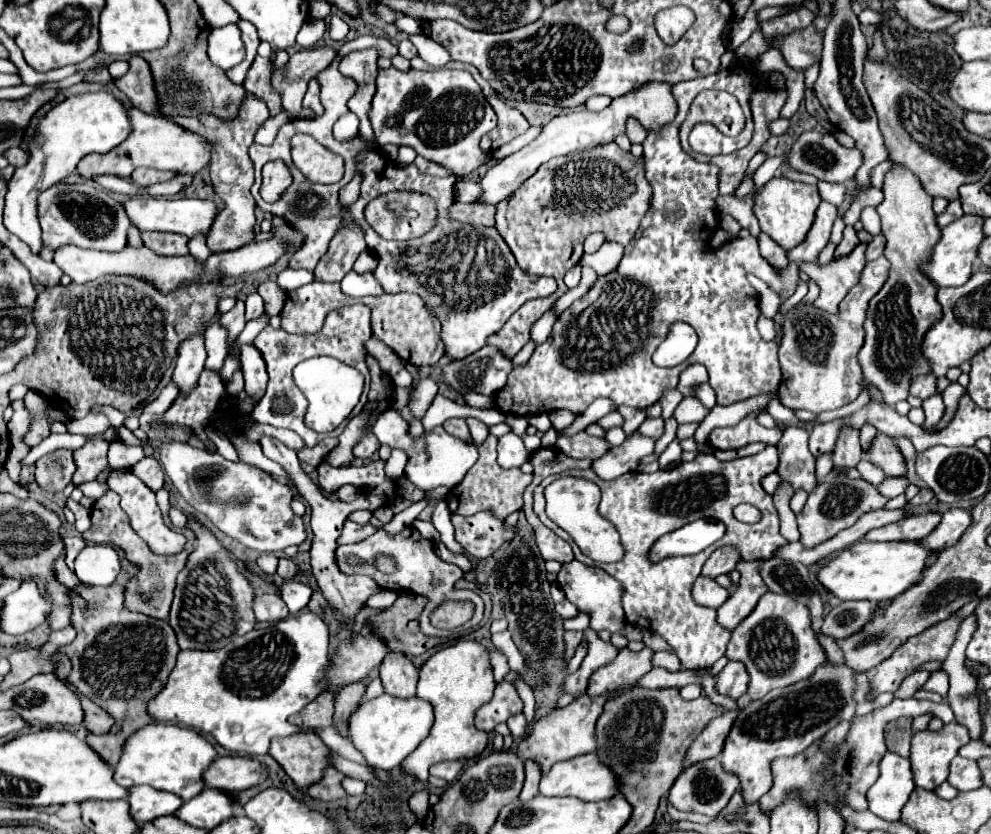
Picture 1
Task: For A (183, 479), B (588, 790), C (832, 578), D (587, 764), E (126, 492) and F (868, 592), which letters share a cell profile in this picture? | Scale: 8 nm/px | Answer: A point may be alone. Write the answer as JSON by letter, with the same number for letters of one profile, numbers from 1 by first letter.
{"A":1,"B":2,"C":3,"D":2,"E":4,"F":3}

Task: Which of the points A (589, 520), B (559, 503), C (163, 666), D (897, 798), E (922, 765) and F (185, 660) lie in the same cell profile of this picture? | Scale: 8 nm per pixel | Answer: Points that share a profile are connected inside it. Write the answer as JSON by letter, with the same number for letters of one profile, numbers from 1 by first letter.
{"A":1,"B":1,"C":2,"D":3,"E":4,"F":5}

